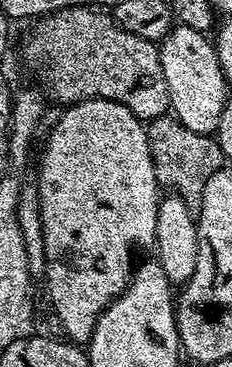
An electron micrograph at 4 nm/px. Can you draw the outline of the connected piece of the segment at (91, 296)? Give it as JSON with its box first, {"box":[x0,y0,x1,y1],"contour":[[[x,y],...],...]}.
{"box":[38,100,160,346],"contour":[[[81,100],[79,104],[71,104],[66,112],[54,124],[50,137],[46,140],[46,149],[42,152],[42,165],[38,168],[38,216],[42,219],[42,252],[46,255],[46,292],[50,295],[50,304],[58,315],[58,324],[67,332],[73,343],[82,346],[92,338],[96,322],[102,316],[102,311],[126,289],[132,275],[130,255],[137,244],[153,245],[156,234],[156,218],[158,217],[158,201],[160,199],[160,185],[154,167],[152,154],[148,146],[146,129],[143,121],[132,114],[124,106],[111,100]]]}

